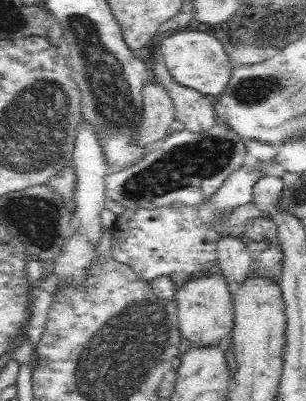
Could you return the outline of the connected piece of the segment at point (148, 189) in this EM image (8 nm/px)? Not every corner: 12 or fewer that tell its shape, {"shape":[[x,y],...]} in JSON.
{"shape":[[217,122],[170,131],[104,179],[127,209],[199,206],[243,167]]}

